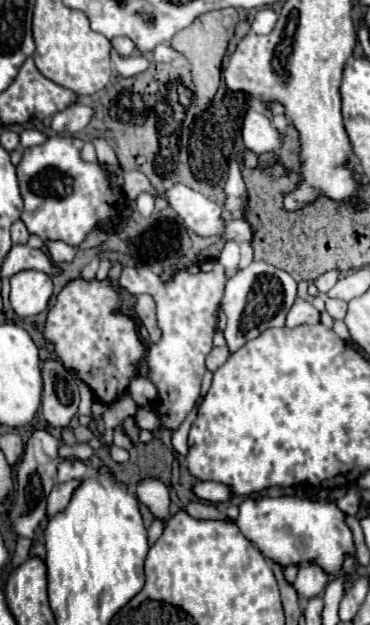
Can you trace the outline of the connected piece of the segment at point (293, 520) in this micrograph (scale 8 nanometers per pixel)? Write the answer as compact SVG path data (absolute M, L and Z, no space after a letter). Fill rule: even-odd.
M252 495L240 503L240 515L236 519L238 529L250 539L264 557L280 563L316 561L326 573L340 575L342 559L348 551L354 551L352 533L344 523L344 513L334 505L334 499L308 501L298 497L260 497Z

